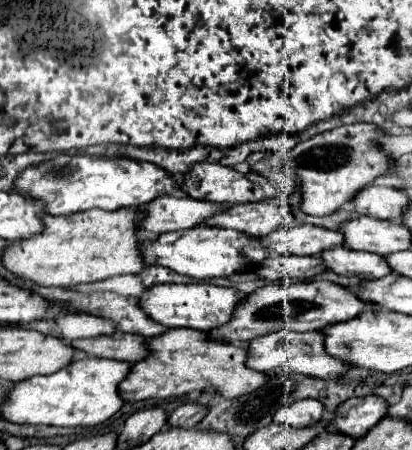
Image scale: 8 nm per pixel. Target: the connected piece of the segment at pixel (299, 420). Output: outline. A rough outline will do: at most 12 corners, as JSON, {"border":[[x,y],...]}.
{"border":[[319,400],[283,406],[273,422],[287,428],[307,428],[325,414]]}

